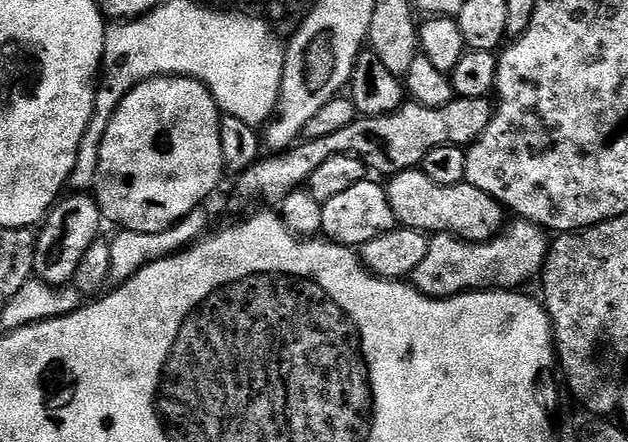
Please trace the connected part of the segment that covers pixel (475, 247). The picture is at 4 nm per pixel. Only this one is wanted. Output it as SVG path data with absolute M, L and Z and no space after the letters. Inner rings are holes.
M515 219L514 225L485 244L470 244L466 240L459 240L457 236L443 236L434 234L429 237L428 254L424 254L424 262L416 266L412 277L413 287L434 300L447 300L450 296L462 296L466 292L485 292L487 290L518 290L530 279L537 277L546 263L548 251L548 236L537 224L529 220Z

